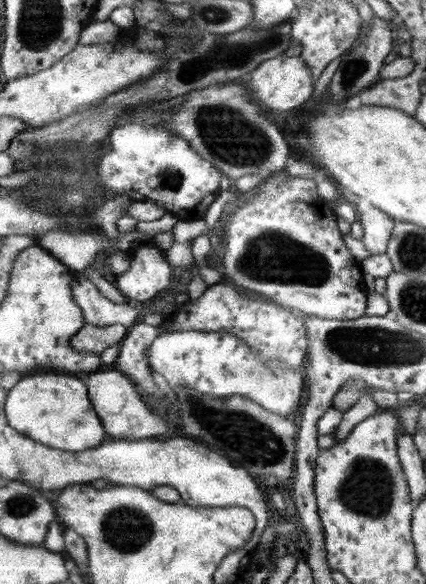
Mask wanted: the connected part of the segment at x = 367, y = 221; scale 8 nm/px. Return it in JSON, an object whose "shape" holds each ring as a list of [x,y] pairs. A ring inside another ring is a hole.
{"shape":[[[371,208],[365,214],[358,214],[357,220],[363,225],[364,235],[362,238],[369,254],[378,255],[386,252],[393,222],[386,212],[379,208]]]}

